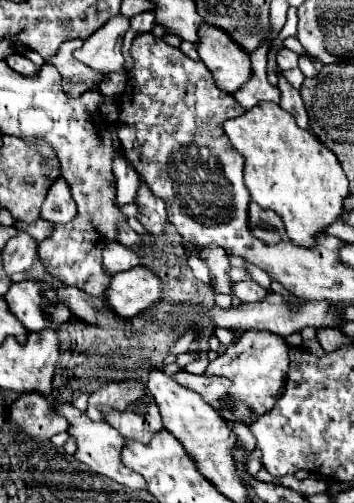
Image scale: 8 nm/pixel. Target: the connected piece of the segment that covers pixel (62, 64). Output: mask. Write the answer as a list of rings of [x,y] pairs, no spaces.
[[[72,39],[72,41],[64,43],[60,47],[60,51],[56,53],[56,57],[52,57],[48,61],[62,75],[62,87],[70,95],[80,95],[80,93],[92,89],[94,85],[98,85],[102,81],[102,73],[100,71],[92,71],[90,67],[86,67],[84,63],[80,63],[74,57],[74,49],[78,49],[80,45],[82,45],[80,39]]]

